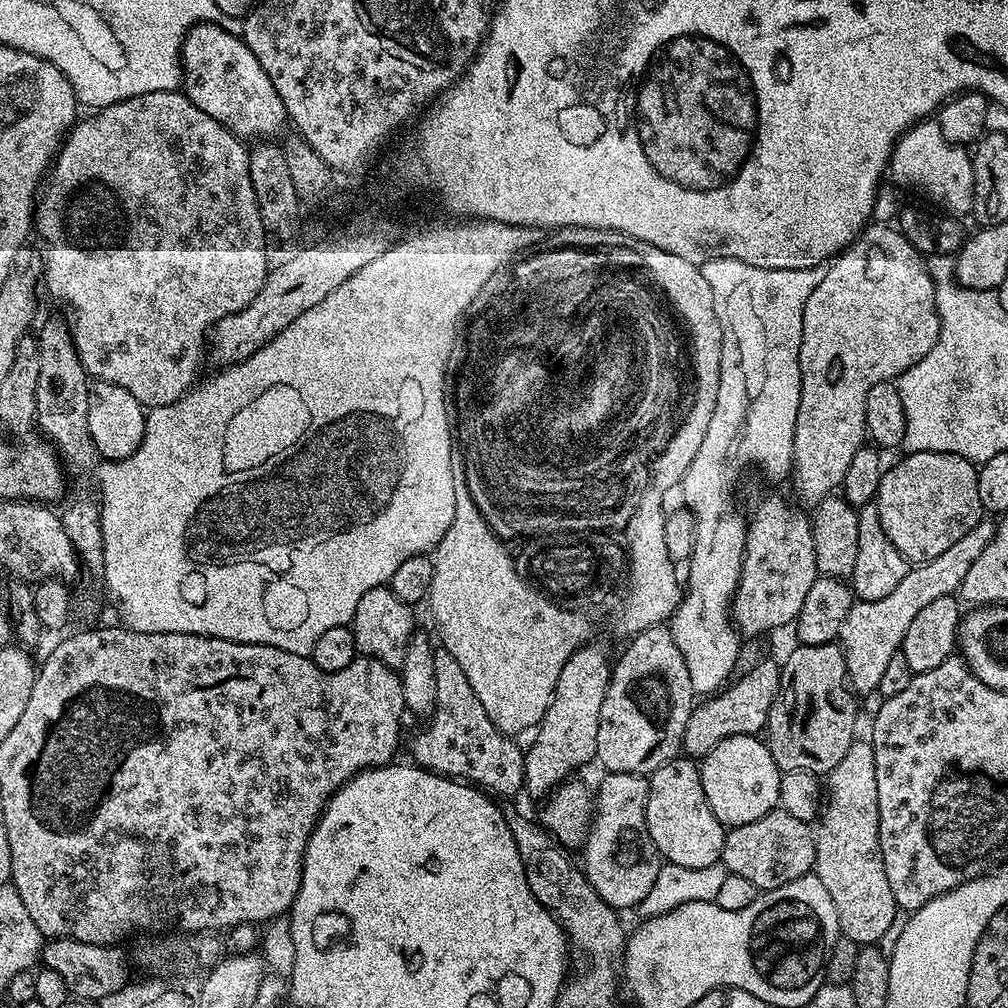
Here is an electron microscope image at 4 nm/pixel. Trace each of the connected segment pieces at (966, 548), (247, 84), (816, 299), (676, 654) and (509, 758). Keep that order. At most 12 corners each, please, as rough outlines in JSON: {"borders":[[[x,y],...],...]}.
{"borders":[[[982,518],[886,598],[856,600],[838,637],[853,693],[871,696],[910,622],[953,595],[994,538]],[[218,22],[180,45],[182,91],[245,142],[288,120],[254,50]],[[865,227],[802,318],[790,481],[819,502],[866,440],[866,394],[934,350],[936,291]],[[671,627],[635,633],[598,722],[608,772],[677,759],[694,707]],[[437,651],[431,771],[493,797],[524,788],[525,749],[490,722],[458,658]]]}

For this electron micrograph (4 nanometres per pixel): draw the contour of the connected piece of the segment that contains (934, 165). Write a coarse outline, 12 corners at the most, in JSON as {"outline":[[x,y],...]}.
{"outline":[[935,119],[896,140],[887,171],[941,213],[972,211],[969,149]]}

